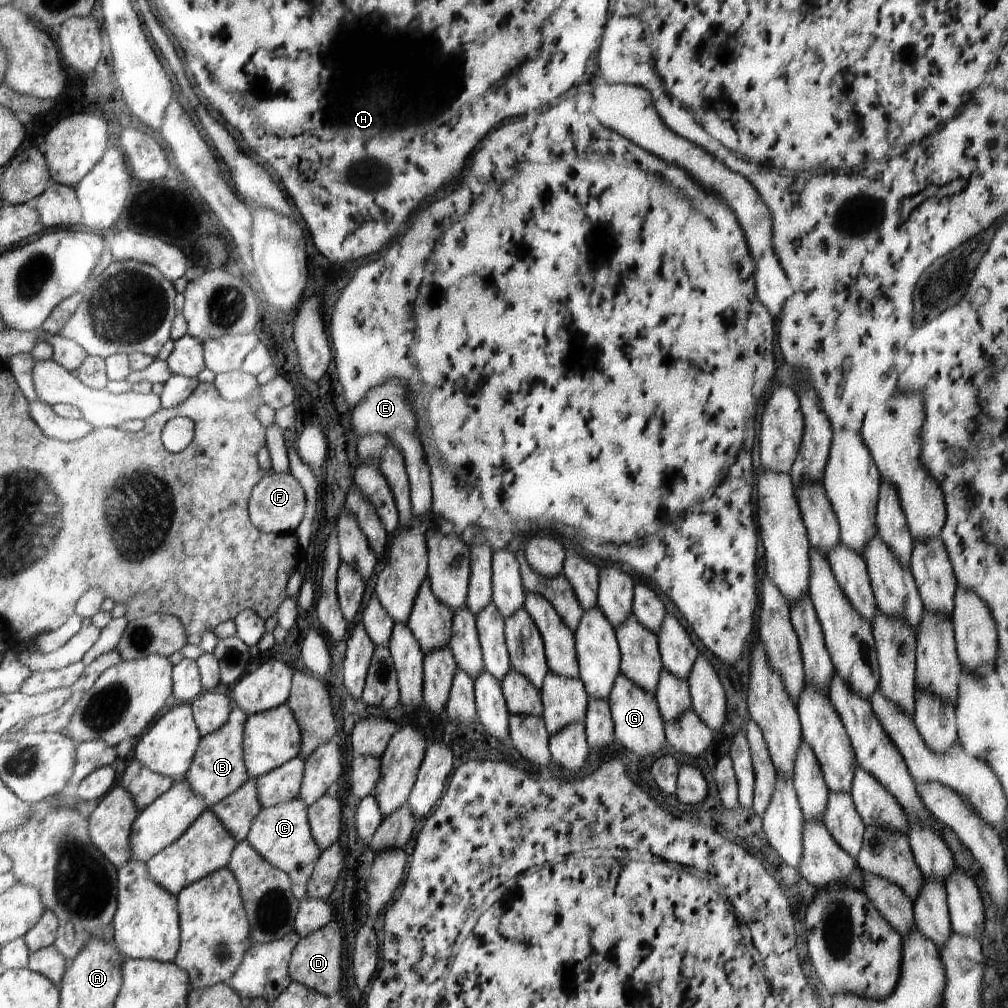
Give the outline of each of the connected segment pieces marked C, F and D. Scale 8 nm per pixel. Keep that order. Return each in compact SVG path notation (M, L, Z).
M300 796L287 803L262 807L249 830L247 840L268 863L289 874L293 893L298 901L309 898L309 880L320 860L322 850L313 838L312 827L309 825L308 806Z
M270 473L262 477L249 498L249 517L255 526L272 534L294 533L304 516L306 493L292 473Z
M330 921L320 930L298 941L289 960L288 972L292 981L302 983L330 998L337 999L340 992L340 978L342 978L340 962L342 962L342 934L340 934L338 924Z

